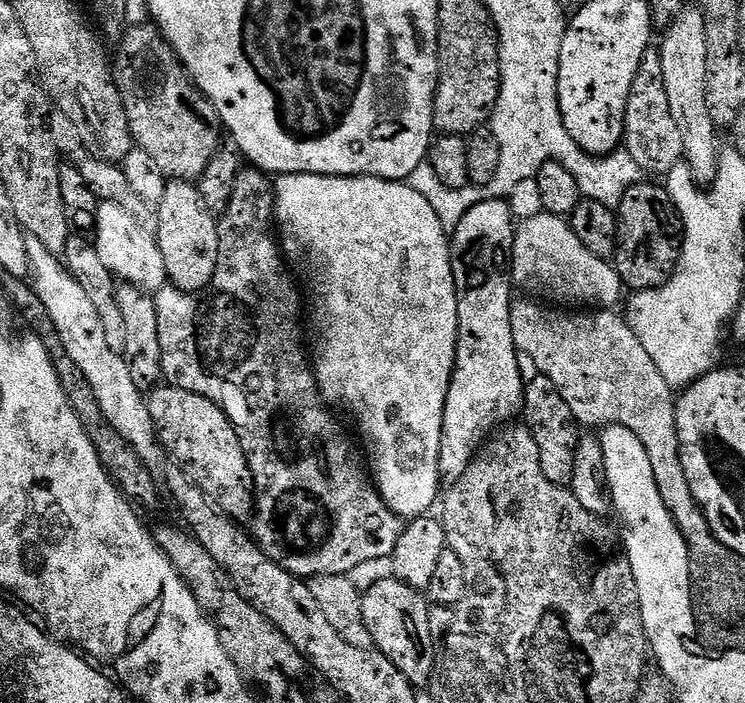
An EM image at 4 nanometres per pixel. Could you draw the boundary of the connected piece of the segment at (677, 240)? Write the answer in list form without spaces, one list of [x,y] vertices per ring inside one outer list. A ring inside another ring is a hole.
[[[637,182],[625,190],[624,197],[618,207],[620,221],[614,224],[614,267],[621,281],[628,284],[632,290],[643,290],[646,288],[659,288],[672,277],[676,270],[676,264],[680,260],[682,251],[682,218],[676,212],[675,206],[668,193],[667,187],[656,184],[643,184]]]

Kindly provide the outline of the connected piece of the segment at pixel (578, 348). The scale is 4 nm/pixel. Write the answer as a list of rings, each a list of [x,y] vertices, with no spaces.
[[[513,303],[510,308],[512,340],[516,344],[517,353],[524,355],[525,352],[536,363],[537,370],[560,391],[560,396],[564,399],[563,407],[576,415],[578,423],[596,430],[616,424],[628,428],[638,436],[645,448],[651,472],[667,510],[692,544],[694,556],[704,556],[704,552],[700,552],[700,544],[693,543],[700,540],[700,536],[713,535],[704,512],[686,482],[685,471],[682,470],[674,392],[668,387],[666,378],[662,378],[658,366],[650,362],[650,354],[646,354],[642,342],[634,334],[627,319],[621,313],[619,316],[619,311],[616,310],[553,310],[543,303],[532,303],[536,304]]]

